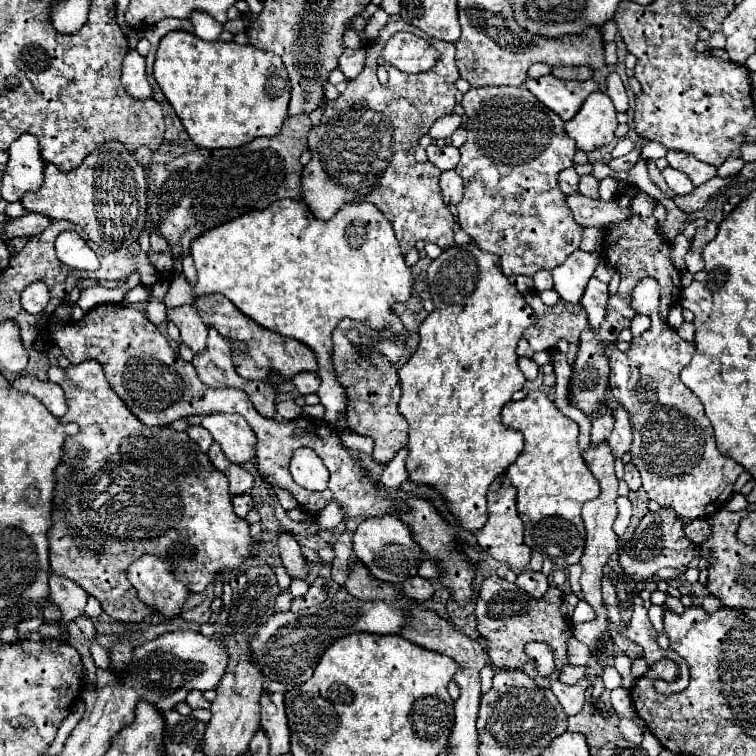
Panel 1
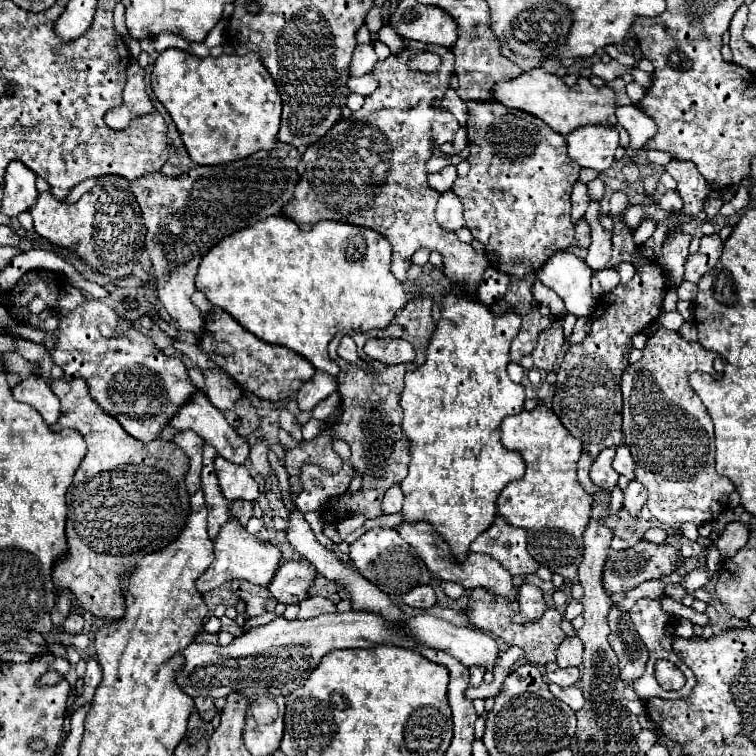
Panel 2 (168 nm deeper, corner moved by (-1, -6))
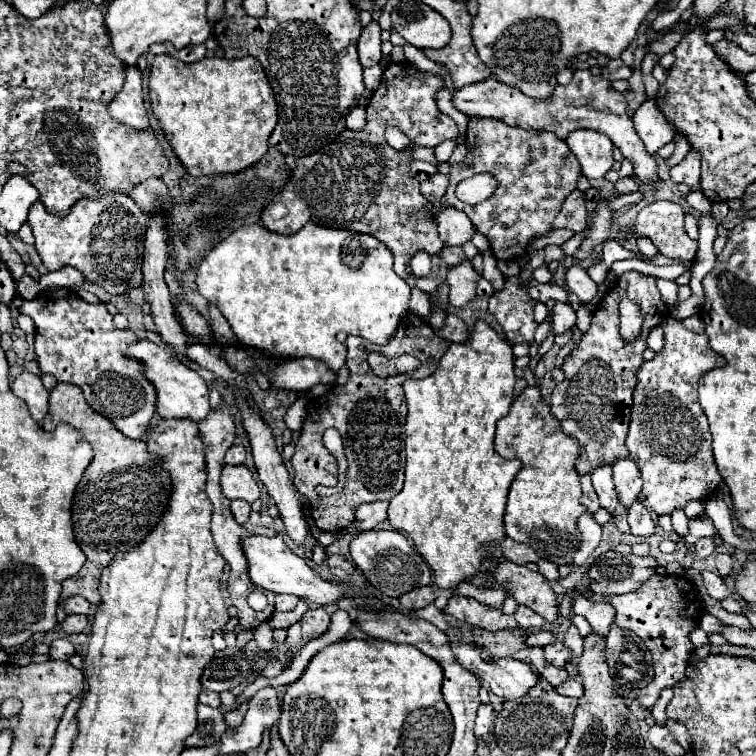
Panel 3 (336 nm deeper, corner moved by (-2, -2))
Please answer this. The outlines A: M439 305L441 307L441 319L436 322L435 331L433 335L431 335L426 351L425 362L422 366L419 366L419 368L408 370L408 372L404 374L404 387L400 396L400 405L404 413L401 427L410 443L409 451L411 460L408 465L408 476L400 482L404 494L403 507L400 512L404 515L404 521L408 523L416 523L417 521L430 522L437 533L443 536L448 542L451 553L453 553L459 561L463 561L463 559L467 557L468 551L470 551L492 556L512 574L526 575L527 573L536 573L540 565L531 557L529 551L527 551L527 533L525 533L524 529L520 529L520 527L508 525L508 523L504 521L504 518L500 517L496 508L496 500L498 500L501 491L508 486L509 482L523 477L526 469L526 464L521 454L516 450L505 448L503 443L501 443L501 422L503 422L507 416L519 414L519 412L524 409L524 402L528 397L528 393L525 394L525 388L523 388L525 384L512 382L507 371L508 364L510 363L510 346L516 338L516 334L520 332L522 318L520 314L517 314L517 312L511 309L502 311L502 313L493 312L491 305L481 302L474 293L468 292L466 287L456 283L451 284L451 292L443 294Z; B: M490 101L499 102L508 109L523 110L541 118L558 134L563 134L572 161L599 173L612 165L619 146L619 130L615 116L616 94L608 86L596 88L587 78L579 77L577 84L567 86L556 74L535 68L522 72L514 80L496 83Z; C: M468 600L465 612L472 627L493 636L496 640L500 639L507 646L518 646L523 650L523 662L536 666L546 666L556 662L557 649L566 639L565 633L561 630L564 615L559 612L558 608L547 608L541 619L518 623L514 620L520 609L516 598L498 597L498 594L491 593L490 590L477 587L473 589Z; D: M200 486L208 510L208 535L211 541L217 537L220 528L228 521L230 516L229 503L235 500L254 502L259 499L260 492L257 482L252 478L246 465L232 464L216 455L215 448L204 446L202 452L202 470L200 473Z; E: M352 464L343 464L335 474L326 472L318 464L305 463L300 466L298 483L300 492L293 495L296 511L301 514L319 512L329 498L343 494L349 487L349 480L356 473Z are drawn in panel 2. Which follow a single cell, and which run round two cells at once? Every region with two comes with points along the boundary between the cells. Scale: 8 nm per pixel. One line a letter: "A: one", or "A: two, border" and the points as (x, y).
A: two, border (497, 512), (488, 527), (469, 545), (470, 550)
B: two, border (616, 125), (614, 123), (587, 123), (573, 129), (565, 136)
C: one
D: two, border (216, 455), (213, 467), (217, 483), (220, 492), (229, 502)
E: one

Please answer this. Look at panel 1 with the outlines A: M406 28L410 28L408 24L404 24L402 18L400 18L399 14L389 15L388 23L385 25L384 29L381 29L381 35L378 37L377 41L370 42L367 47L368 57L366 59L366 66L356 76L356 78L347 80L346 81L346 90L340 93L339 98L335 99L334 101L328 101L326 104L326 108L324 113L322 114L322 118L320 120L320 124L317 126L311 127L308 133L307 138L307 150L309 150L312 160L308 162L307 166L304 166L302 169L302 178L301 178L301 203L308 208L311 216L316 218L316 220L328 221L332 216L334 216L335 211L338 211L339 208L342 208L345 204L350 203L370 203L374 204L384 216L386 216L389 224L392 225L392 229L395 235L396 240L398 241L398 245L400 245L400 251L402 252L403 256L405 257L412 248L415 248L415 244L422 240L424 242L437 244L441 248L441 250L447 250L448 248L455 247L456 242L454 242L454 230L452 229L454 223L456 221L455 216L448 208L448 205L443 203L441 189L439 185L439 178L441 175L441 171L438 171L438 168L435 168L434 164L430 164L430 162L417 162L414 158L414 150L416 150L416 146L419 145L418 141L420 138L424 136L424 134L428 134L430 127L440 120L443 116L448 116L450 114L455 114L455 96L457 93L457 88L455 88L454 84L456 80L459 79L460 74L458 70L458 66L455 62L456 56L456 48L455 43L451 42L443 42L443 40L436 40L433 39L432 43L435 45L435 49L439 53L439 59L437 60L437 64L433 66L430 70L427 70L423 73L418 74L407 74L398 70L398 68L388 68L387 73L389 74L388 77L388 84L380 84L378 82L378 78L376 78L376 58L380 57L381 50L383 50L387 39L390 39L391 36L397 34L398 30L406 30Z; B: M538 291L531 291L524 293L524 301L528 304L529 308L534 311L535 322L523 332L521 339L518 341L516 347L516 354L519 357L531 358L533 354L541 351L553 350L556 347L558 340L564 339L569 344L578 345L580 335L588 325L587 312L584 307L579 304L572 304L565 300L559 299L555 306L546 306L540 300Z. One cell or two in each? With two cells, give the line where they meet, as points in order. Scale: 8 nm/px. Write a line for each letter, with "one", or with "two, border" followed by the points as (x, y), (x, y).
A: one
B: one

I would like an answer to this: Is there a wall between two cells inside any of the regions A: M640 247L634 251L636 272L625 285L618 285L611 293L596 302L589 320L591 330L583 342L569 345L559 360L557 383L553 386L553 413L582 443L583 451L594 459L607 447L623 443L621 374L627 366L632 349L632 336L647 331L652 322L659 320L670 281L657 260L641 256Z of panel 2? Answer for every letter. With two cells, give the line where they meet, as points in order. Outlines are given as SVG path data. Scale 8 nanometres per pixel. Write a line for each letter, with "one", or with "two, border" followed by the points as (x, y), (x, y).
A: one

